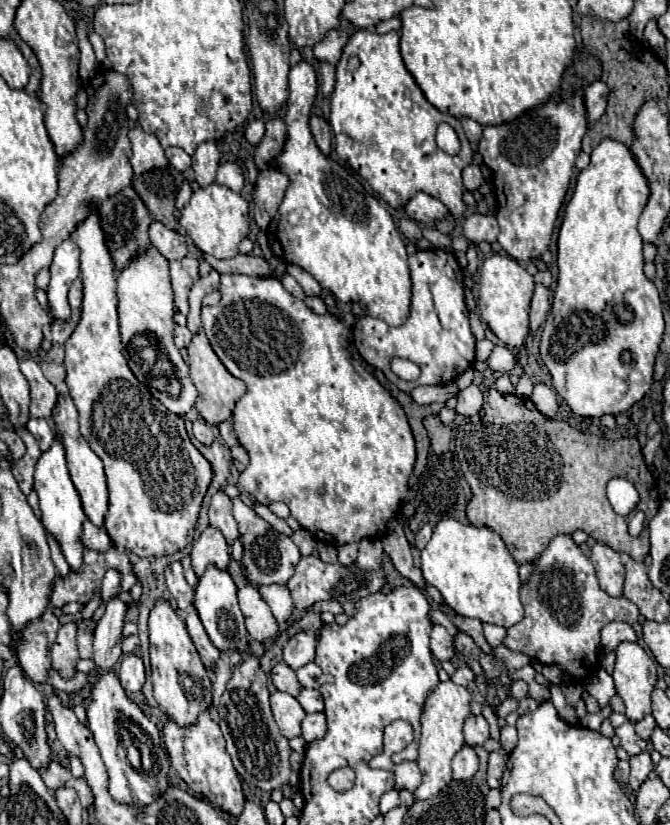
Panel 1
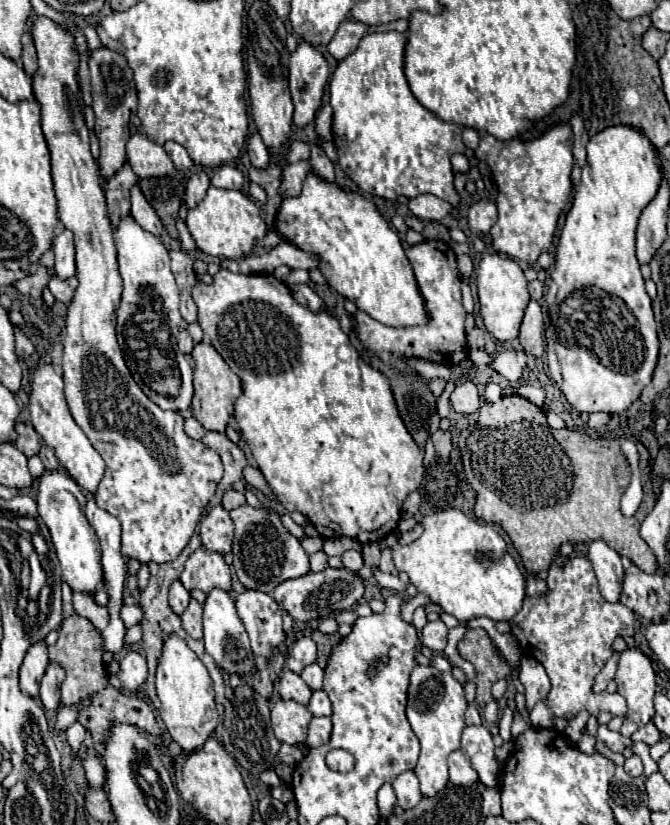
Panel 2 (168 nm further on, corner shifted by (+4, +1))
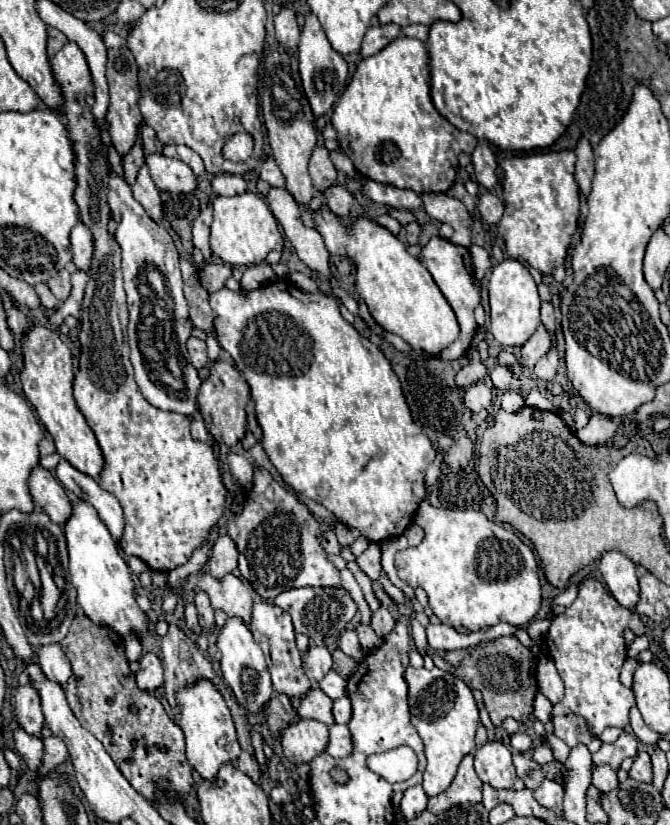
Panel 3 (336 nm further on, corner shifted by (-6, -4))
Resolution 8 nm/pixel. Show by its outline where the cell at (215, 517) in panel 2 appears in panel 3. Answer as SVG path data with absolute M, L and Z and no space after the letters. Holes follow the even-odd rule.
M228 534L220 536L212 546L212 556L208 560L208 570L214 578L224 578L238 566L238 550Z

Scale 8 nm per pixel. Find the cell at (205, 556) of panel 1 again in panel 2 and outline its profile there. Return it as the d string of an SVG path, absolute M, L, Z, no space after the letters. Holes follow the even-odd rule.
M204 547L196 549L188 557L186 567L180 575L180 581L188 591L202 589L204 593L208 593L214 587L230 591L230 585L232 585L230 567L226 565L224 557L220 553L204 549Z

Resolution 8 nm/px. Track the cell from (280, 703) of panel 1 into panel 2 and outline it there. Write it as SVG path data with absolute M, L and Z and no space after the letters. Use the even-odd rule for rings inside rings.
M274 699L270 701L272 713L272 729L274 735L288 745L304 743L306 741L306 727L312 719L308 709L296 701Z

